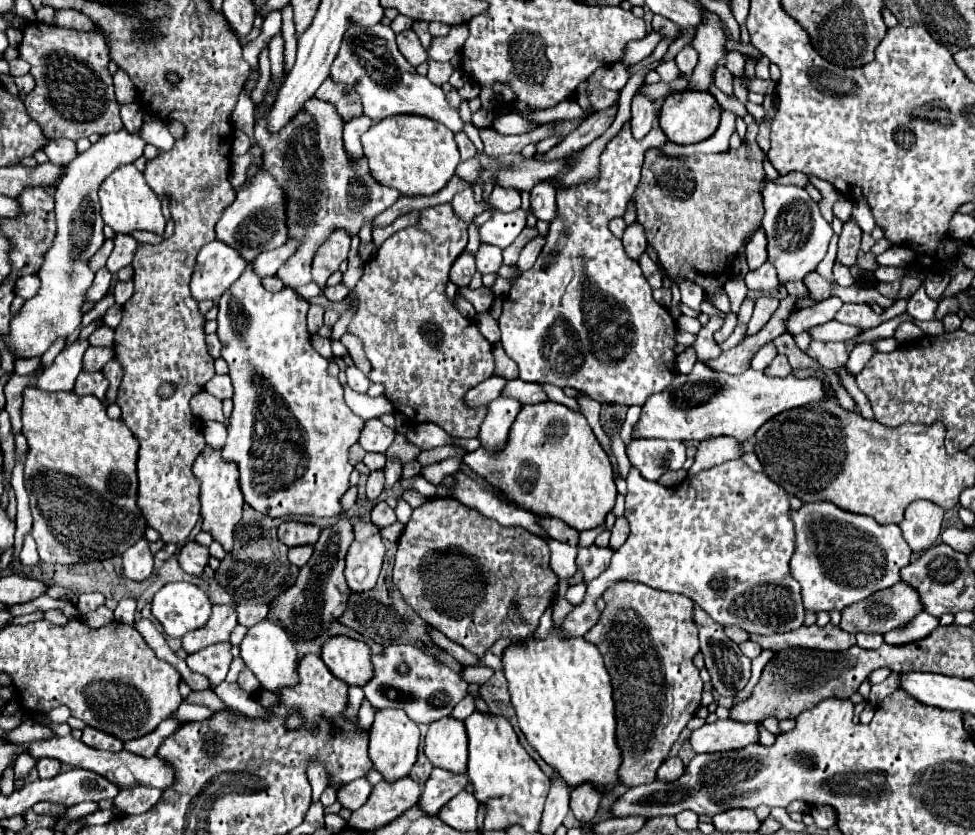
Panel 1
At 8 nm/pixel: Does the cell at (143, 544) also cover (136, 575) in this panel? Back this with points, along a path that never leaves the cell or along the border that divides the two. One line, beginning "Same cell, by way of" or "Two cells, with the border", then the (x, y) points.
Same cell, by way of (137, 560)

